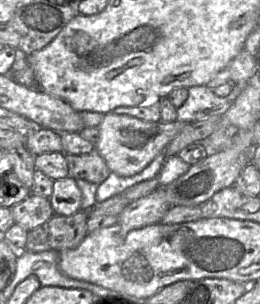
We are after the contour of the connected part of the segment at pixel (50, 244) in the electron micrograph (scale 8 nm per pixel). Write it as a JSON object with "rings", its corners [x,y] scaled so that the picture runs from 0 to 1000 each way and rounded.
{"rings":[[[308,691],[273,711],[204,707],[162,740],[108,760],[96,822],[231,829],[296,816],[338,770],[338,694]]]}

